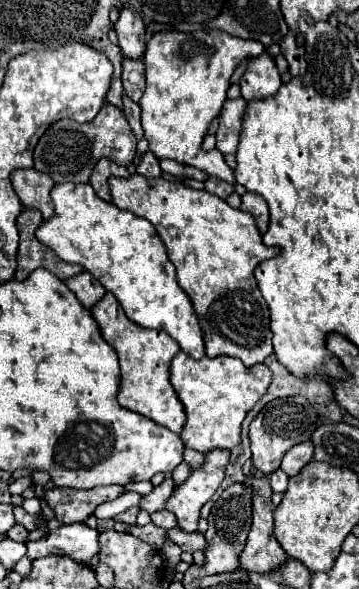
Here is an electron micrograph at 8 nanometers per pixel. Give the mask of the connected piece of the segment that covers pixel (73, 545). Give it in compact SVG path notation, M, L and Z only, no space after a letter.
M70 523L58 529L52 529L46 537L38 541L28 541L28 557L38 559L42 555L68 555L78 563L90 563L98 555L98 529L90 529L86 523Z

